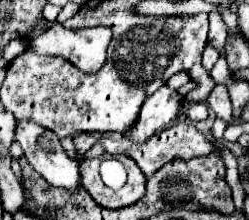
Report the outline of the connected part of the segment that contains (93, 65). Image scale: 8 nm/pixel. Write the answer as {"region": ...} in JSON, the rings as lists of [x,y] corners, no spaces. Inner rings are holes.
{"region":[[[56,23],[45,33],[35,37],[29,43],[29,49],[35,49],[39,55],[61,55],[83,73],[95,73],[105,63],[107,45],[111,39],[112,31],[107,27],[75,31]]]}

